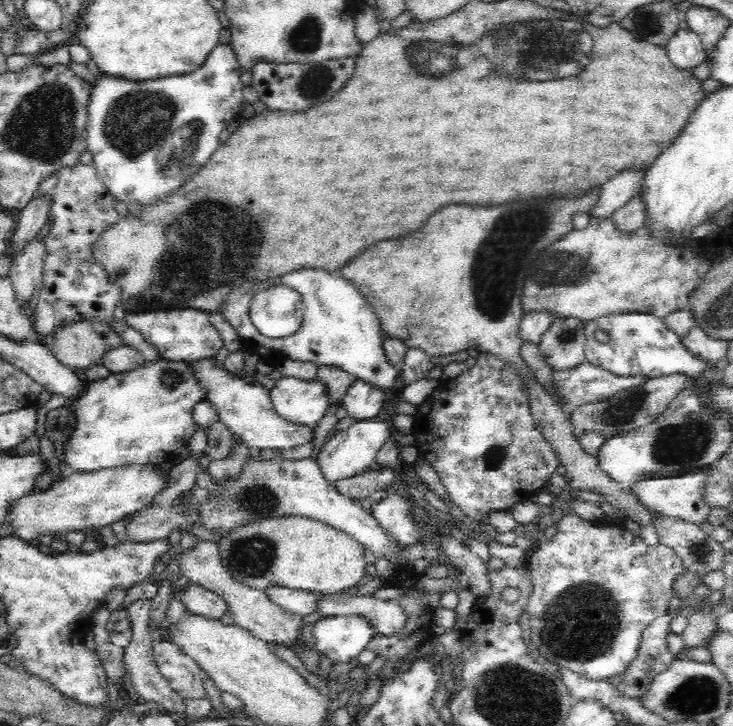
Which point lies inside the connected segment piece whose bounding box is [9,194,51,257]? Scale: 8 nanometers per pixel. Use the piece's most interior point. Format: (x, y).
(34, 215)

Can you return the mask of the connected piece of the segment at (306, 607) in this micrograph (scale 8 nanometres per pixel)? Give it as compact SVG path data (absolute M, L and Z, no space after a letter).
M270 587L264 591L266 596L274 601L274 604L280 605L280 608L288 612L298 613L301 617L315 612L319 598L325 595L318 592L314 593L278 587Z

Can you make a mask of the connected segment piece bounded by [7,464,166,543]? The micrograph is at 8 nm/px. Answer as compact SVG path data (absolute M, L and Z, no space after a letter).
M130 464L118 465L116 468L100 468L94 472L75 472L67 471L59 480L53 481L52 484L44 491L31 492L12 506L12 514L7 524L14 529L14 537L27 543L36 542L40 536L55 534L65 536L68 532L86 531L87 529L97 529L111 525L113 522L122 520L150 506L153 502L154 494L166 486L166 476L160 478L158 470L152 464Z

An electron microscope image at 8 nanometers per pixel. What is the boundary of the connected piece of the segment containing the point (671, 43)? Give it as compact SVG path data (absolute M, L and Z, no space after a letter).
M680 29L674 32L665 47L670 61L679 69L693 69L704 62L706 52L701 38L691 30Z

